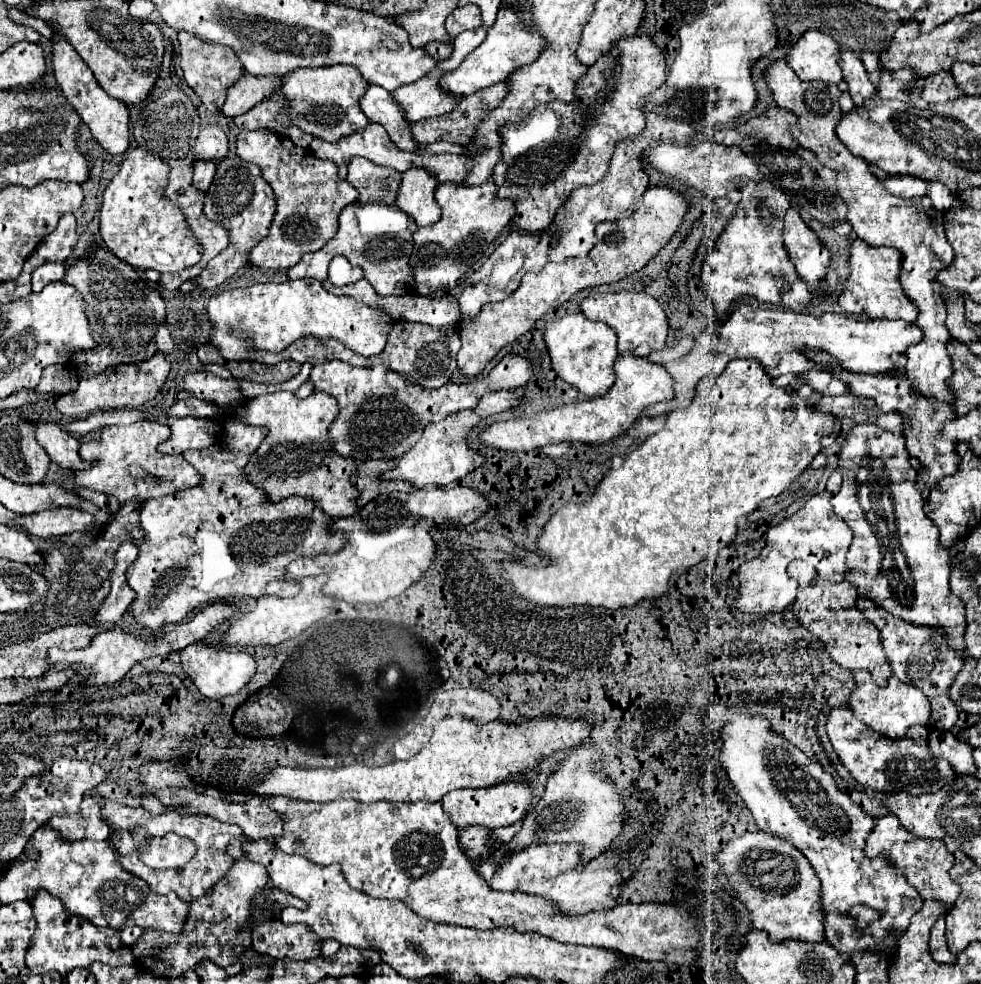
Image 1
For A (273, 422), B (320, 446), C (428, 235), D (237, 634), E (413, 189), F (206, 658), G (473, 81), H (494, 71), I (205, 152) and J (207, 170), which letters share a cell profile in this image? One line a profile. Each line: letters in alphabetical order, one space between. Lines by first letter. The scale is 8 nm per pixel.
A B
C
D
E
F
G H
I
J

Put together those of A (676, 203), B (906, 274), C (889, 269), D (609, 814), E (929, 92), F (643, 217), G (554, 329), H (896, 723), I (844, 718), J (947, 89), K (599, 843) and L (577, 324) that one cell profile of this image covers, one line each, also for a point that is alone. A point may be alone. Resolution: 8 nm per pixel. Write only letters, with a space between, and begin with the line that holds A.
A F
B
C
D K
E J
G L
H
I

